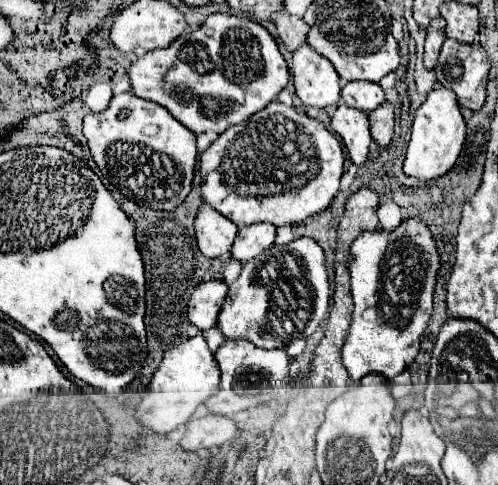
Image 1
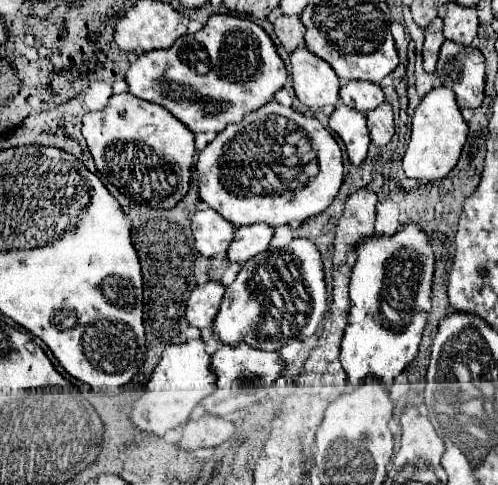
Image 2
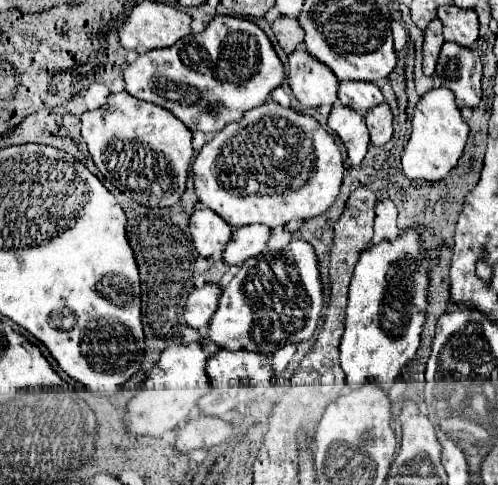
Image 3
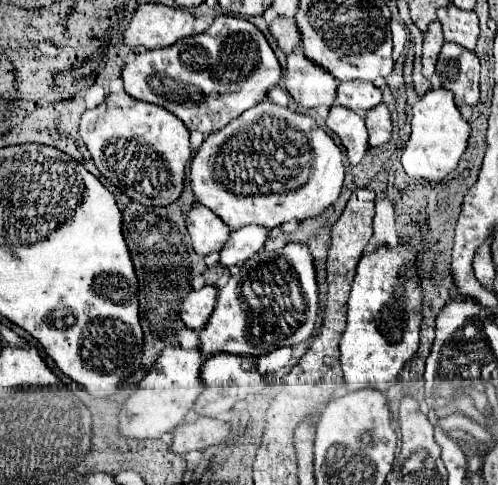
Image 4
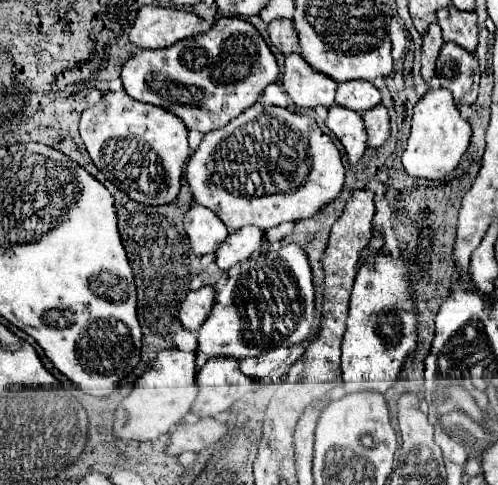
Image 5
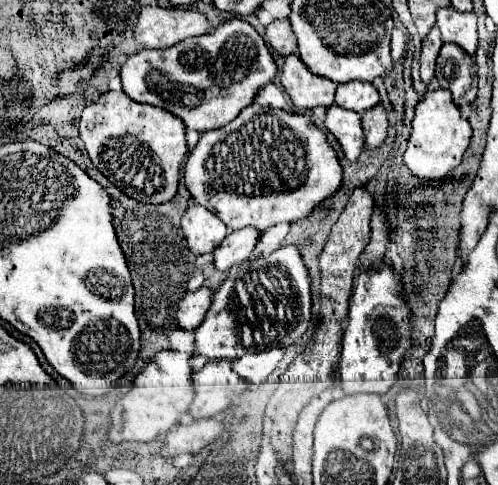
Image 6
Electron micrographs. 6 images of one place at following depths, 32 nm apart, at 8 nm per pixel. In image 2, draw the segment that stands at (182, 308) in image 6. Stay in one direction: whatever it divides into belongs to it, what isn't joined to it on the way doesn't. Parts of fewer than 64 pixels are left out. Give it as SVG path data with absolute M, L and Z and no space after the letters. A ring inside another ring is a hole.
M206 282L202 286L196 286L190 294L186 318L192 326L206 330L212 328L212 316L218 312L220 300L224 298L224 286L220 282Z

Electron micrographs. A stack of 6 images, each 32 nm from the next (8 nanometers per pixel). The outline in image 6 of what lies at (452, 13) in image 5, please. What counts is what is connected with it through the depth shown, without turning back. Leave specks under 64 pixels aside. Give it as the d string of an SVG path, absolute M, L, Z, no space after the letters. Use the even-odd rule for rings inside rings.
M440 8L438 22L442 32L442 42L454 42L470 56L474 56L478 46L478 28L474 12L458 12L456 8Z

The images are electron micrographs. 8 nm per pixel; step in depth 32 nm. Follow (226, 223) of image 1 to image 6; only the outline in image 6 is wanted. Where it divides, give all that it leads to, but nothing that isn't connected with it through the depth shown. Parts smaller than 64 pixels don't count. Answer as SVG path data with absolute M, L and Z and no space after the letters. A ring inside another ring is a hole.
M192 204L182 216L182 230L186 234L190 250L200 256L206 252L214 252L220 242L226 238L228 230L216 214L206 210L204 206Z

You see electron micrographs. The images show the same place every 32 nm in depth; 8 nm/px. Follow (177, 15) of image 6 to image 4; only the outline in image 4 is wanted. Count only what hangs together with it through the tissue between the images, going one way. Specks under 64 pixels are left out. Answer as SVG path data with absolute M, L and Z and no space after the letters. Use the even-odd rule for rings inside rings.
M140 4L130 18L122 40L128 48L166 48L184 36L194 34L194 16L188 10L164 4Z

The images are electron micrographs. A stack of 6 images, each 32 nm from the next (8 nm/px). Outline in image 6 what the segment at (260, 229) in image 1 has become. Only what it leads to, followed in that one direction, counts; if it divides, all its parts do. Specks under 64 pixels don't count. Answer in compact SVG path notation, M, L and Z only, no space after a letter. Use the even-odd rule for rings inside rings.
M242 228L242 230L230 232L226 240L214 250L214 266L224 272L248 260L258 240L260 240L260 232L256 228Z

